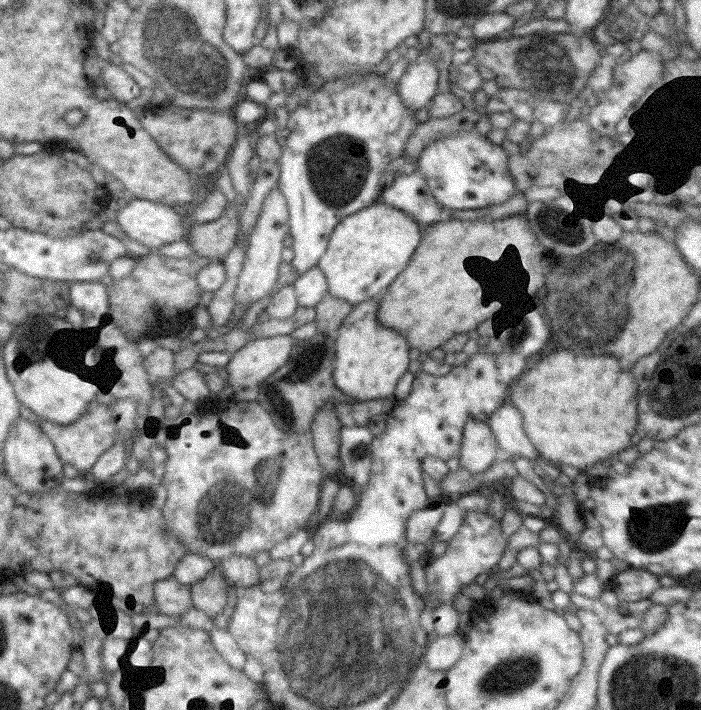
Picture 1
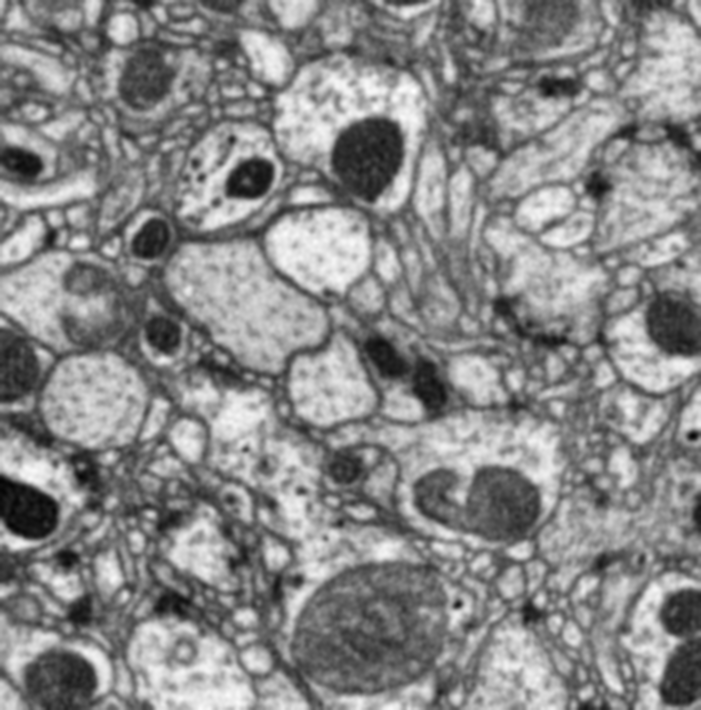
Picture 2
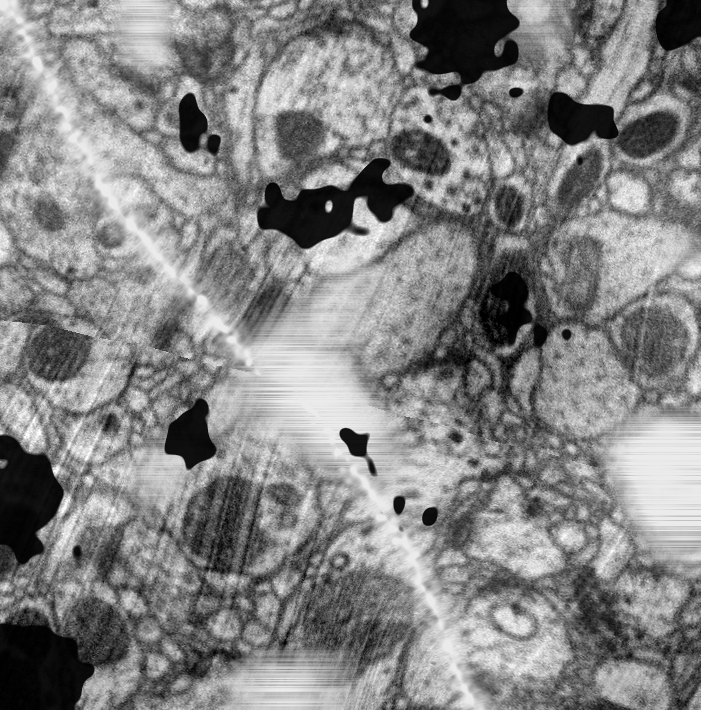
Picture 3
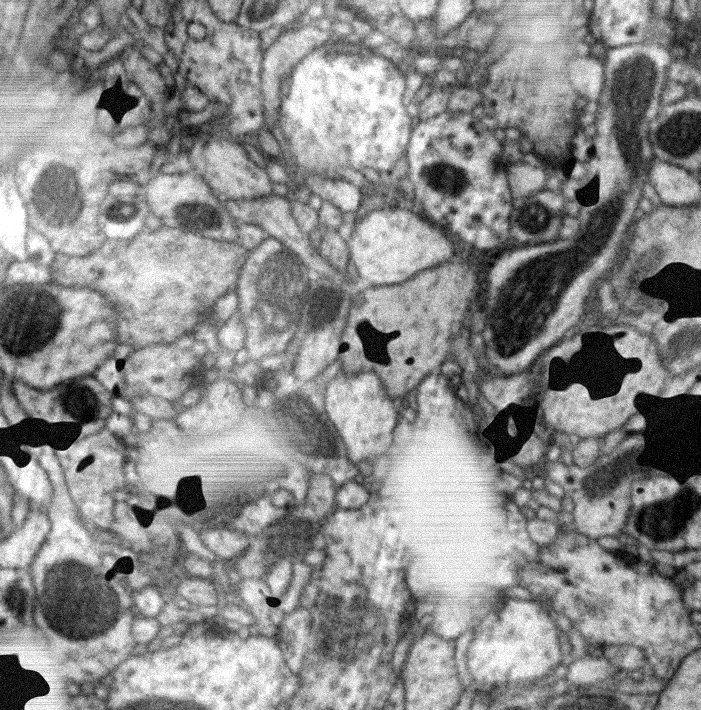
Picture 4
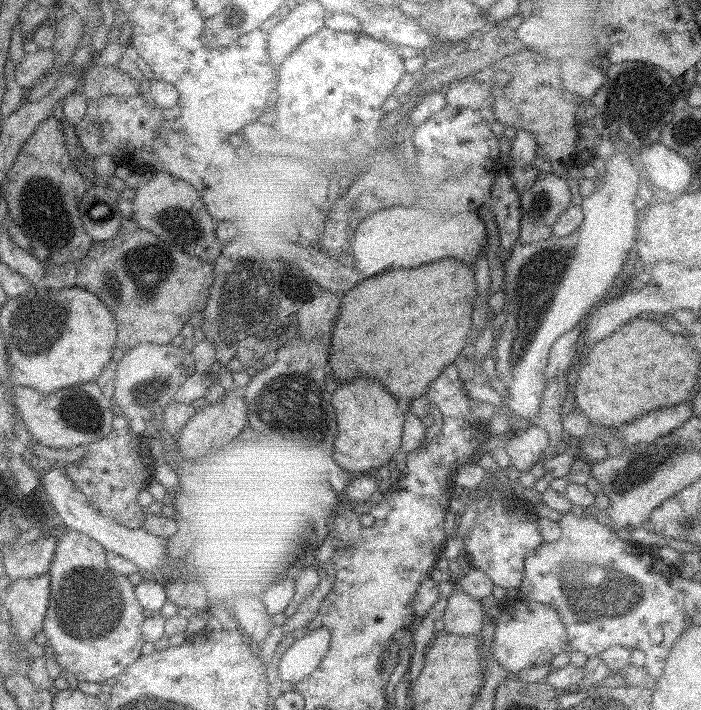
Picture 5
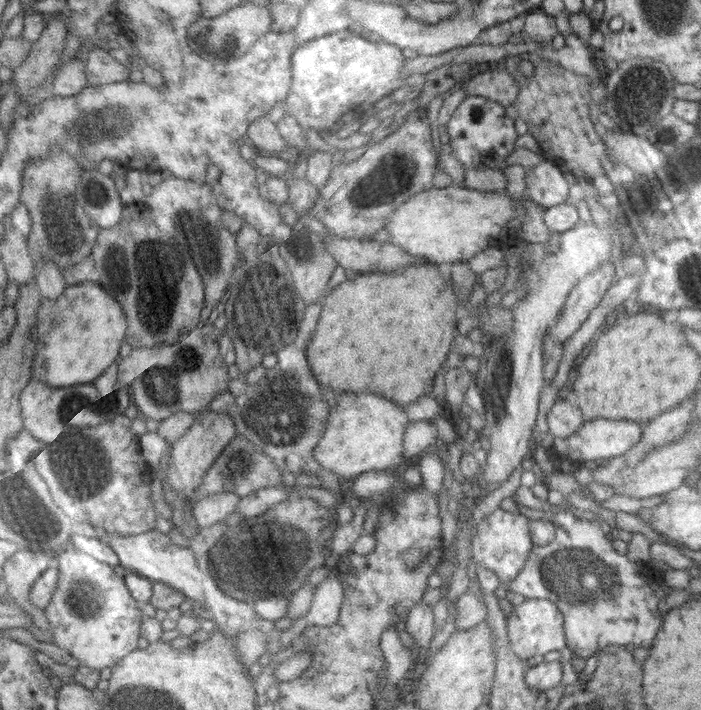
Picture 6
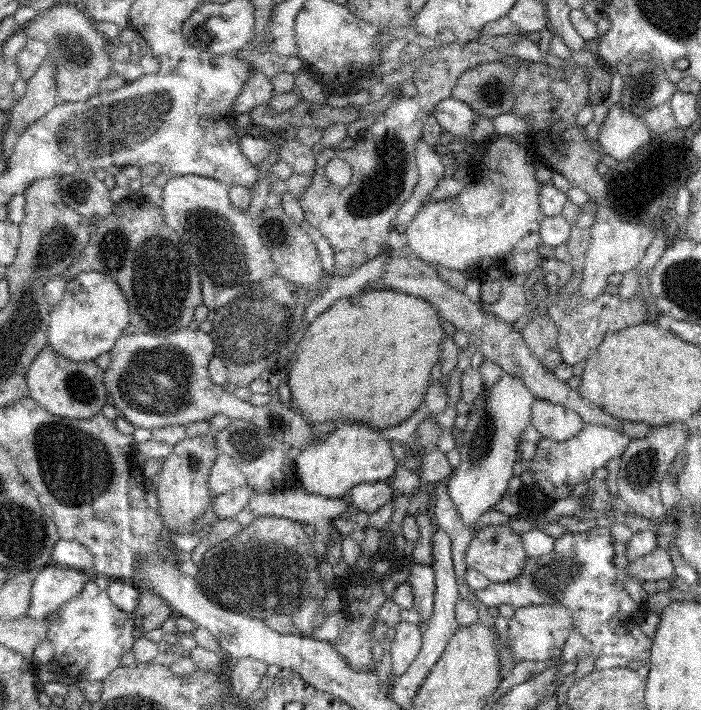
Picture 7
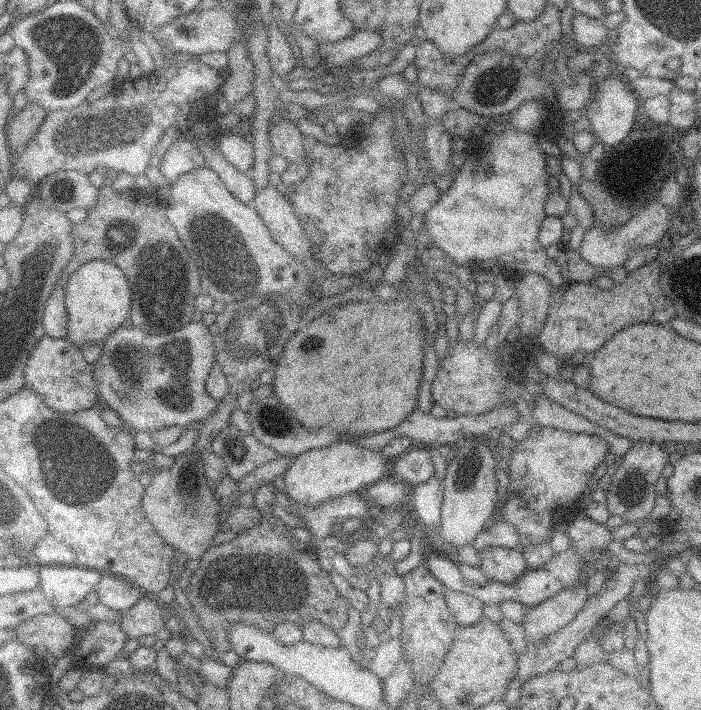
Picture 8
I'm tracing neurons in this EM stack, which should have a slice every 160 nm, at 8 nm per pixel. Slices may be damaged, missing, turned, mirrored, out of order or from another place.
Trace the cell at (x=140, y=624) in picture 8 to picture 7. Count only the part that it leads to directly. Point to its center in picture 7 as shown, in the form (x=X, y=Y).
(x=152, y=611)

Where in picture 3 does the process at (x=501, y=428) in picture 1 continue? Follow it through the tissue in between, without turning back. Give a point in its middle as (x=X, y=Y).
(x=522, y=375)

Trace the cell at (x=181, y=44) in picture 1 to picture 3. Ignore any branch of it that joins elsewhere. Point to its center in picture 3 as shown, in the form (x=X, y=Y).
(x=100, y=9)

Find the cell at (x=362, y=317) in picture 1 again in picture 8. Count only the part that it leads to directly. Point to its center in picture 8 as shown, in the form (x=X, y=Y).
(x=315, y=476)

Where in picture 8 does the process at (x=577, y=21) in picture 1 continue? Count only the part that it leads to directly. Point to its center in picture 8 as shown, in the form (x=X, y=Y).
(x=525, y=1)

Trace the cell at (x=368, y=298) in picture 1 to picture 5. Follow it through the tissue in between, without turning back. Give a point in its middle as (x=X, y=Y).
(x=398, y=242)

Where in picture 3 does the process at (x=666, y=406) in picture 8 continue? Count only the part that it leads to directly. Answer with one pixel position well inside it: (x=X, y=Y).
(x=585, y=380)

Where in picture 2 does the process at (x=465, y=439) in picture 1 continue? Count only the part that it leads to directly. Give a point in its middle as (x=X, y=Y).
(x=187, y=434)

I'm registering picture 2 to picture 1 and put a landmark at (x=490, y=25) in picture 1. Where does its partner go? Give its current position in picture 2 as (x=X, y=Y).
(x=203, y=32)

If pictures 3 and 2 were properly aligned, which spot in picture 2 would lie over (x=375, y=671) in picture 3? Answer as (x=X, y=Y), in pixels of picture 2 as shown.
(x=347, y=688)

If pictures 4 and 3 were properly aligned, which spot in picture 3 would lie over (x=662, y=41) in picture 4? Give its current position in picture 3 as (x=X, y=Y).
(x=643, y=42)

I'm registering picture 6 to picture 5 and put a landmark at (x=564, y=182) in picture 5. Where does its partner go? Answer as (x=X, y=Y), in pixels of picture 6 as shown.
(x=559, y=181)

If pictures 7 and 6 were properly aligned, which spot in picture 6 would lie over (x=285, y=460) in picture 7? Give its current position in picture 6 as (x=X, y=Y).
(x=294, y=449)

